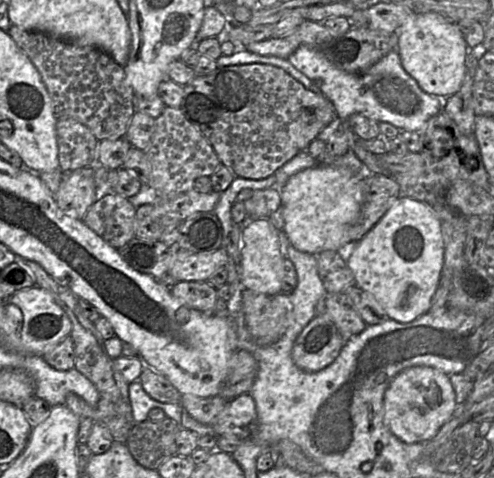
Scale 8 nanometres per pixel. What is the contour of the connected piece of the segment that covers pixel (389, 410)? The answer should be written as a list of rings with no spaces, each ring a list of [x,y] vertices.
[[[414,366],[399,373],[385,391],[383,403],[384,425],[407,444],[425,443],[432,439],[458,408],[449,376],[427,366]]]

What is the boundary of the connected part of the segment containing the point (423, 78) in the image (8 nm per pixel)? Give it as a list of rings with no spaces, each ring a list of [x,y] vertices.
[[[411,12],[404,24],[393,33],[398,35],[397,52],[399,53],[403,68],[424,92],[447,98],[460,89],[466,73],[468,45],[455,22],[436,12]]]

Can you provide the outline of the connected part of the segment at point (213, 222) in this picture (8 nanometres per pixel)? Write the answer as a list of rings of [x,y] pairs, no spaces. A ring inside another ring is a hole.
[[[213,212],[196,213],[180,226],[178,250],[211,254],[222,248],[222,225]]]

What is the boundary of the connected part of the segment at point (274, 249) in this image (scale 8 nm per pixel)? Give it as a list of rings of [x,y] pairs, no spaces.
[[[269,219],[254,220],[242,229],[242,251],[240,280],[244,289],[266,295],[283,293],[281,288],[281,269],[285,257],[281,252],[280,230]]]

